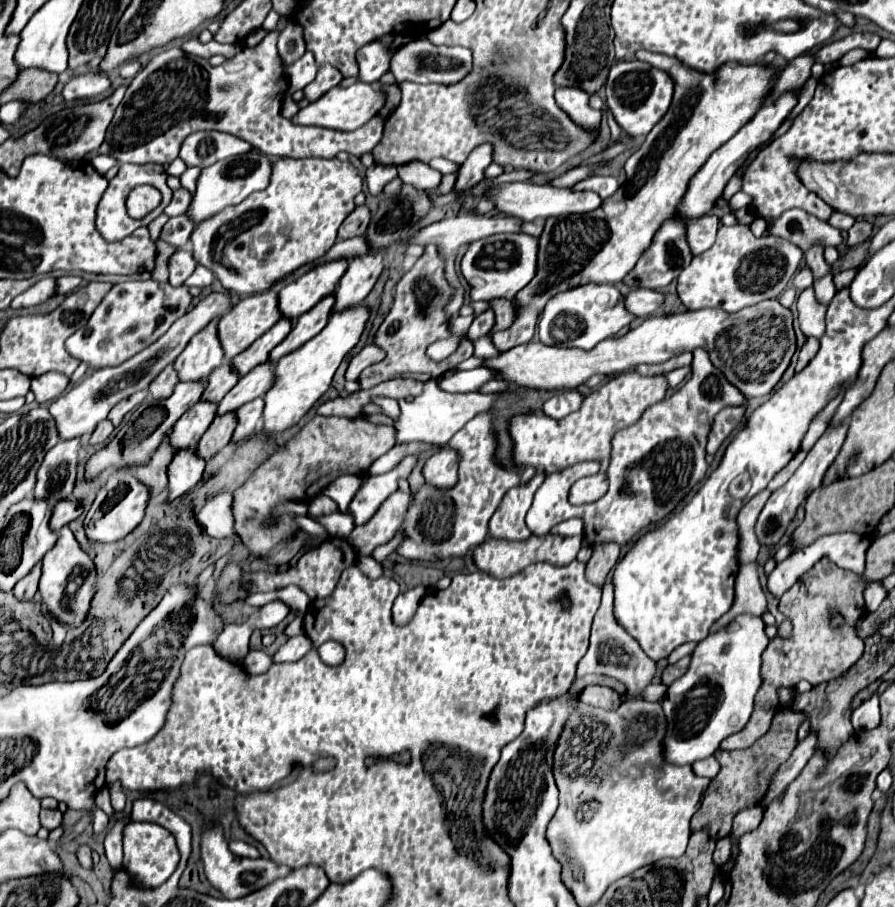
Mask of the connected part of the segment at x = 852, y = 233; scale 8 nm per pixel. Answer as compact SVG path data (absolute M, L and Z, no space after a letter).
M857 219L855 225L849 229L847 245L853 247L853 245L857 245L857 243L869 239L869 235L871 235L871 223L867 223L867 221L863 221L863 219Z

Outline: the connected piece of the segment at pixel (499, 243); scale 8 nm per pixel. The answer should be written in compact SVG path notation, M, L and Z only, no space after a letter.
M501 233L489 235L471 243L461 261L461 273L471 285L471 299L489 301L495 297L513 299L519 289L523 289L535 275L537 267L537 239L527 233Z

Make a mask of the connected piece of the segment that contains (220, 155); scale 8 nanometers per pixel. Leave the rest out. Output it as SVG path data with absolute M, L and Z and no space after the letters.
M199 131L189 135L183 145L179 157L187 163L187 167L209 167L215 161L243 155L251 149L251 145L239 137L219 131Z

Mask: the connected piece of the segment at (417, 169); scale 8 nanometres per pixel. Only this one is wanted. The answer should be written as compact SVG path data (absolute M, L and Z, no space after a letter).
M412 161L405 165L397 167L398 177L403 183L413 185L415 189L429 189L439 185L441 181L441 173L429 165L420 161Z

